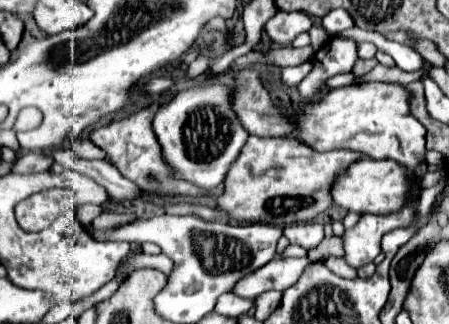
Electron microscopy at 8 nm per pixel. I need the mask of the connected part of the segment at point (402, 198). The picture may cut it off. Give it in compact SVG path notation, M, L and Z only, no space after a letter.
M361 158L353 164L349 164L347 170L343 170L331 190L333 204L357 214L391 214L401 210L401 206L409 200L409 182L405 178L405 168L399 166L393 160L369 160Z

